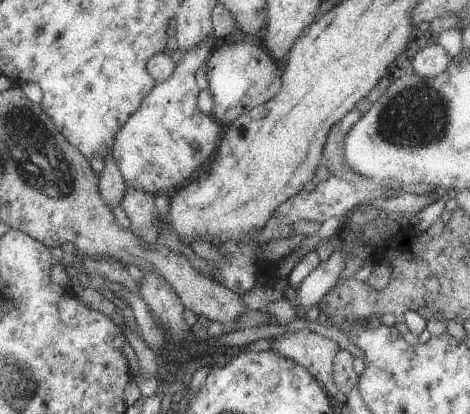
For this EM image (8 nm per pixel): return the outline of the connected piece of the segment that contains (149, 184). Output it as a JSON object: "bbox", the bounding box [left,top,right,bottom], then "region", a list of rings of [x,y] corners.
{"bbox":[111,31,222,195],"region":[[[212,31],[204,40],[201,40],[196,46],[191,46],[191,49],[183,53],[175,64],[172,74],[165,81],[154,83],[154,86],[138,105],[136,112],[126,119],[126,122],[115,134],[111,155],[113,161],[116,161],[117,169],[124,179],[126,187],[136,187],[153,195],[156,193],[169,194],[185,184],[184,182],[188,178],[192,180],[192,172],[201,164],[204,165],[204,160],[210,158],[210,153],[217,148],[222,134],[222,126],[212,116],[198,110],[199,90],[194,82],[194,71],[204,64],[219,42],[219,38],[214,36]]]}

